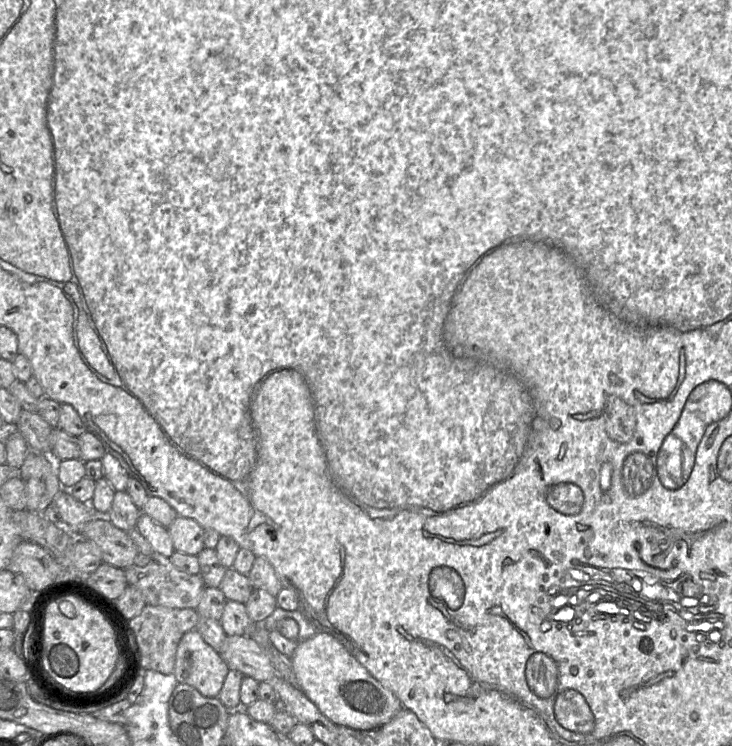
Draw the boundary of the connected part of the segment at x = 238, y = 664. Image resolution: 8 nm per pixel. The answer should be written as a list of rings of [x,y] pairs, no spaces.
[[[249,635],[226,636],[220,655],[228,667],[259,683],[278,676],[261,645]]]

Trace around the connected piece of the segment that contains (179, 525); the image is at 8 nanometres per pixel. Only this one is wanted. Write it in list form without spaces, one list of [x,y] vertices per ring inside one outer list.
[[[178,516],[167,530],[174,546],[174,552],[198,556],[205,548],[204,529],[193,519]]]

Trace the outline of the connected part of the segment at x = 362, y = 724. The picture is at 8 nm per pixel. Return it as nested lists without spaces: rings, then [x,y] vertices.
[[[317,631],[309,639],[299,642],[290,659],[300,690],[336,726],[372,730],[390,722],[403,709],[400,700],[327,632]]]

